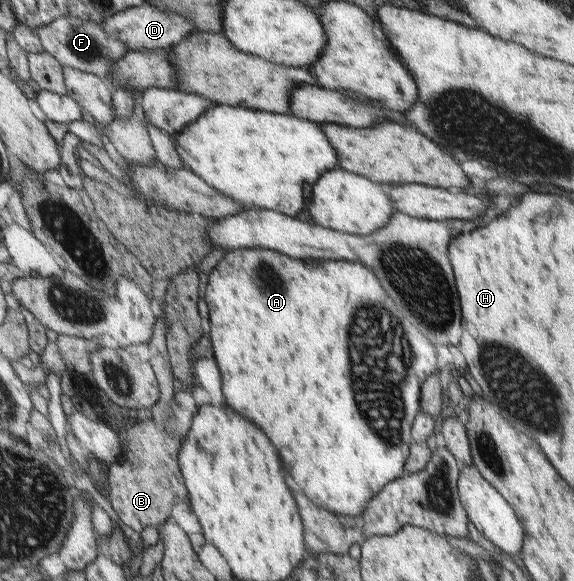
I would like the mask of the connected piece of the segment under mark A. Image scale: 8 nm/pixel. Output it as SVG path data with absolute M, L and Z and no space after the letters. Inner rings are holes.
M237 249L227 252L216 264L209 274L208 282L205 302L209 306L210 334L214 354L223 372L225 396L229 404L239 414L259 424L271 436L271 442L275 442L279 448L279 456L283 456L283 464L287 464L289 476L315 502L315 506L320 506L334 515L347 515L359 520L369 500L377 495L387 483L405 474L405 464L410 454L410 428L421 407L422 382L439 371L435 346L431 346L431 342L423 334L419 334L419 330L411 322L407 322L401 316L397 306L391 302L391 298L385 296L383 288L379 288L375 274L367 270L363 264L349 264L349 261L331 262L331 260L305 260L303 262L303 260L287 258L283 256L283 253L271 249ZM369 390L377 390L371 400L369 400Z

